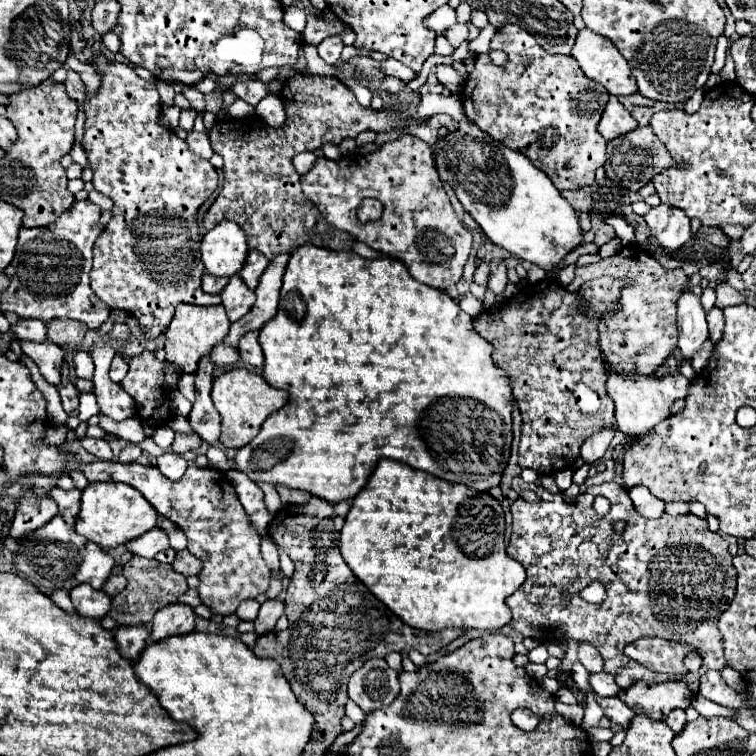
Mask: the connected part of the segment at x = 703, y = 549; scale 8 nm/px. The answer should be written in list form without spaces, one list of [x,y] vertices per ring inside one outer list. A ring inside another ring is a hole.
[[[520,477],[512,479],[512,489],[516,493],[534,491],[540,501],[536,505],[528,505],[522,497],[512,503],[512,539],[508,545],[508,555],[514,557],[526,569],[526,581],[506,599],[512,611],[512,629],[522,633],[524,637],[538,639],[542,643],[558,643],[564,637],[574,641],[592,643],[602,659],[604,673],[616,677],[616,683],[622,689],[628,689],[632,681],[648,677],[652,681],[656,675],[646,671],[644,667],[636,667],[632,659],[624,655],[624,647],[634,643],[640,637],[662,637],[670,641],[696,645],[702,657],[708,657],[708,669],[724,669],[728,663],[724,659],[722,641],[718,633],[718,617],[728,609],[734,591],[736,591],[736,569],[732,565],[732,555],[728,553],[728,541],[720,533],[708,531],[706,519],[698,519],[694,515],[686,517],[670,517],[662,515],[656,521],[644,519],[636,513],[628,491],[618,485],[604,485],[608,493],[602,493],[610,499],[610,513],[598,515],[592,507],[592,495],[580,495],[574,505],[562,501],[562,495],[548,493],[542,487],[534,487],[532,483],[524,483]],[[624,519],[624,533],[616,535],[612,531],[612,523]],[[592,581],[600,581],[606,587],[606,601],[602,605],[590,605],[580,597],[580,591]]]

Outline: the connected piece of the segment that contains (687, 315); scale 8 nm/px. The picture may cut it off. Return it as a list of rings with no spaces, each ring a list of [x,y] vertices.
[[[682,291],[676,303],[676,321],[678,321],[678,347],[686,361],[692,359],[692,355],[702,347],[702,343],[708,339],[708,325],[706,325],[706,313],[702,309],[700,297]]]

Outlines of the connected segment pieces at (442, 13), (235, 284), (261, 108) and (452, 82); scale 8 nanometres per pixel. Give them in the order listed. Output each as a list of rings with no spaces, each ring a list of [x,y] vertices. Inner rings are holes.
[[[444,5],[444,7],[436,9],[436,11],[428,17],[428,27],[430,27],[432,31],[436,31],[438,35],[444,33],[446,29],[450,29],[456,22],[456,12],[450,5]]]
[[[230,277],[230,283],[224,287],[224,291],[220,293],[222,295],[222,305],[226,309],[226,315],[230,321],[238,321],[240,317],[244,317],[254,301],[256,301],[256,295],[254,291],[250,291],[242,281],[240,277]]]
[[[266,95],[266,97],[258,103],[256,113],[258,113],[270,127],[282,127],[284,121],[286,121],[284,105],[282,105],[282,99],[280,99],[278,95]]]
[[[440,65],[436,67],[436,75],[438,75],[438,81],[450,89],[452,95],[460,95],[462,89],[464,89],[464,79],[450,67],[450,65]]]

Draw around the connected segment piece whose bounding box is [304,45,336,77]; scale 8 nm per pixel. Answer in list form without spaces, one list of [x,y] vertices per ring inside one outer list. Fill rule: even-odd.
[[[306,45],[304,47],[304,55],[306,55],[306,63],[308,63],[308,73],[320,73],[320,75],[336,75],[336,67],[328,65],[324,59],[320,59],[316,47]]]

